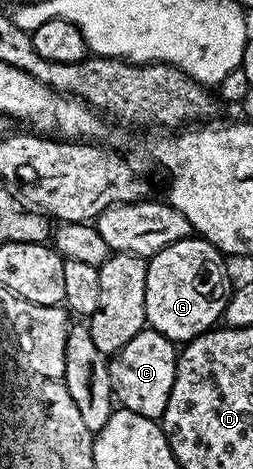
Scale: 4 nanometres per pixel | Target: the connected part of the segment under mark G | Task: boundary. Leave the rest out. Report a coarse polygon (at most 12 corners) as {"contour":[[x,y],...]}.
{"contour":[[201,237],[149,256],[146,322],[189,341],[223,318],[224,256]]}

